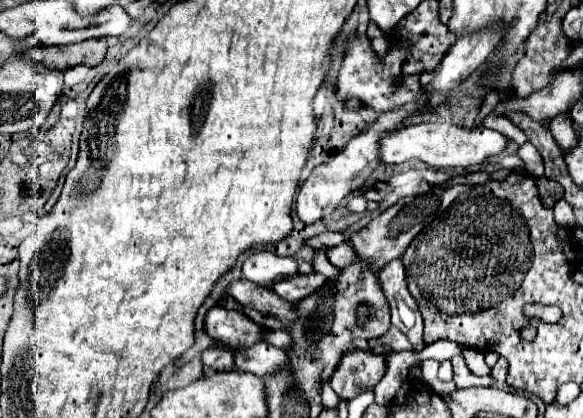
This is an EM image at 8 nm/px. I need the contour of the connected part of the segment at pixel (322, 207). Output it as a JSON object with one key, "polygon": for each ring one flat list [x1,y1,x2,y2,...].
{"polygon":[[409,103,409,107,401,107,401,111,391,111,389,115,379,115,377,123,369,131,353,137,343,147,343,151,333,155,327,163,317,165,313,169,313,173,305,179,301,189,299,189,299,209,297,209,299,217,305,223,313,223,313,221,317,221,321,217,327,217,327,215,331,215,331,211,335,209,335,205,343,197,357,191,367,181,371,171,375,167,379,167,379,163,377,163,377,135,381,135,381,131,389,131,389,127,401,127,401,121,411,117,413,111,417,111,417,109,415,109,413,103]]}

